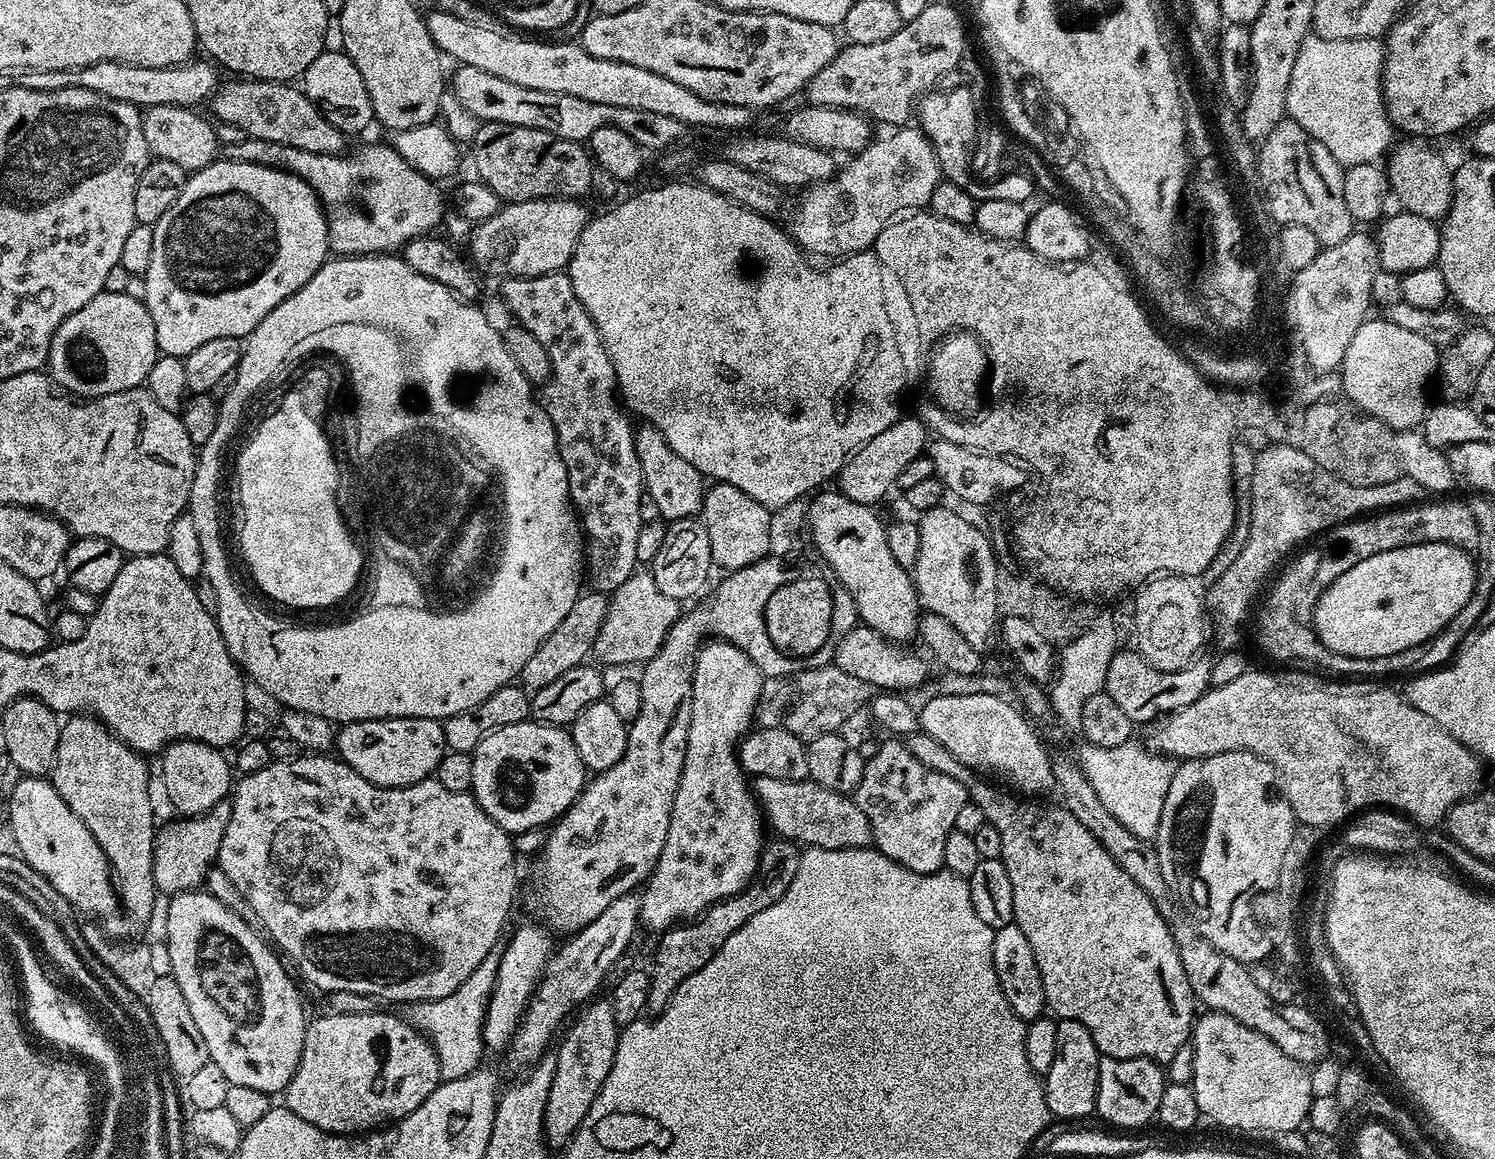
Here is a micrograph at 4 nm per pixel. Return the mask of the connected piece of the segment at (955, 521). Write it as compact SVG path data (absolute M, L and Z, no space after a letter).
M945 506L931 508L919 517L918 525L918 556L910 569L916 595L924 612L938 614L938 618L946 618L950 626L962 633L962 638L974 646L981 654L987 653L988 643L998 628L998 565L992 553L992 541L983 531L980 532L964 516L951 512Z

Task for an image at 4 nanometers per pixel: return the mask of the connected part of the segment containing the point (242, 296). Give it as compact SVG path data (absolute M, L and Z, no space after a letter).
M227 158L213 160L212 163L189 175L188 181L182 186L182 194L178 194L174 206L170 206L170 210L166 210L166 214L162 214L162 218L154 226L154 255L150 258L150 270L144 273L143 277L146 282L144 305L148 308L150 318L154 318L157 349L165 356L183 358L198 350L198 346L214 338L240 340L249 336L254 326L258 326L258 322L262 322L262 318L266 318L266 314L270 314L270 310L274 310L278 302L282 302L287 296L306 286L306 282L314 278L316 271L322 267L325 260L329 259L329 256L328 227L324 209L320 206L316 191L305 180L298 178L293 172L273 168L271 164L255 164Z

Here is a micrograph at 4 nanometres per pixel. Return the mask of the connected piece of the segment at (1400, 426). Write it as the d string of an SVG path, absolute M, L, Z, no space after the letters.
M1369 318L1354 334L1350 346L1346 346L1342 379L1344 392L1362 411L1380 419L1393 430L1412 430L1423 421L1429 407L1428 383L1433 383L1438 372L1438 349L1436 345L1426 342L1422 334L1413 334L1411 330L1402 330L1386 318Z

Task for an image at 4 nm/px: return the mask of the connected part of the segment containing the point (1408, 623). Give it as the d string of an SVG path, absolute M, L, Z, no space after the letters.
M1426 542L1425 545L1402 546L1398 550L1386 550L1382 554L1372 555L1371 558L1362 558L1362 562L1358 562L1358 566L1346 570L1346 574L1342 574L1337 578L1314 601L1313 608L1316 609L1312 612L1311 627L1314 629L1318 639L1328 647L1330 652L1336 652L1340 656L1350 656L1354 660L1373 660L1374 658L1382 658L1390 654L1398 654L1402 650L1410 650L1411 648L1427 645L1429 641L1440 635L1440 631L1458 614L1458 610L1462 610L1462 606L1466 606L1466 602L1470 602L1470 598L1476 589L1477 569L1477 561L1465 549L1459 548L1457 544L1447 544L1446 542Z

